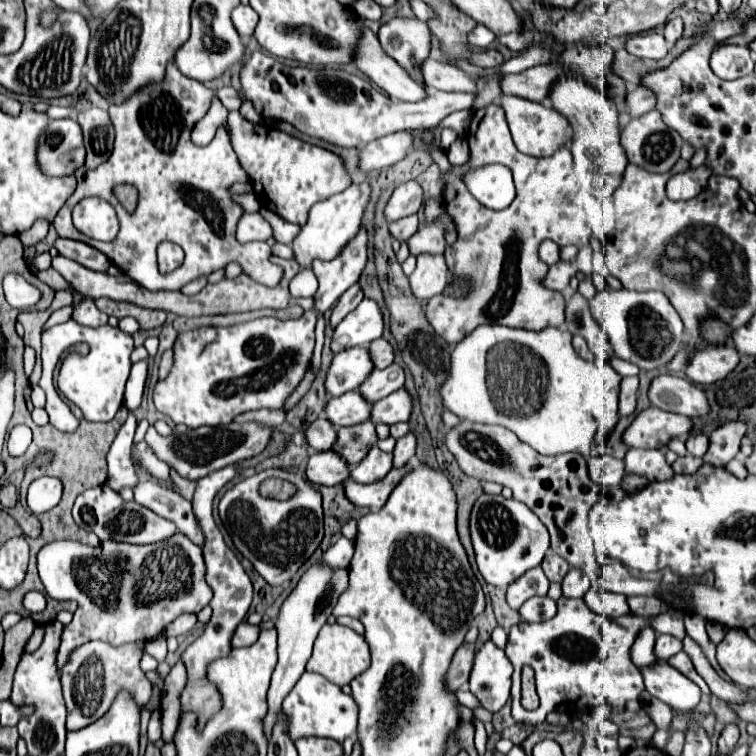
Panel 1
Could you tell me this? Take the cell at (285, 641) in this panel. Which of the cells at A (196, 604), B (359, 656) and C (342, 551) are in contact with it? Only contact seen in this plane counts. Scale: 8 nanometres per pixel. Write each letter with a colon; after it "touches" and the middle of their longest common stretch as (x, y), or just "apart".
A: apart
B: touches (312, 646)
C: touches (331, 568)

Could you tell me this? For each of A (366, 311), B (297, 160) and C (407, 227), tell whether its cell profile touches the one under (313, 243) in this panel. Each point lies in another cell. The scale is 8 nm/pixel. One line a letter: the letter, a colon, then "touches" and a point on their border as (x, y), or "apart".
A: apart
B: touches (324, 199)
C: apart

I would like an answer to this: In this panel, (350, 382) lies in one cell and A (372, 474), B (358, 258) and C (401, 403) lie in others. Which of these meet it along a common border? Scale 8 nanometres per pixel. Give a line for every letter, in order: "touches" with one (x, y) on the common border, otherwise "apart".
A: apart
B: apart
C: apart

